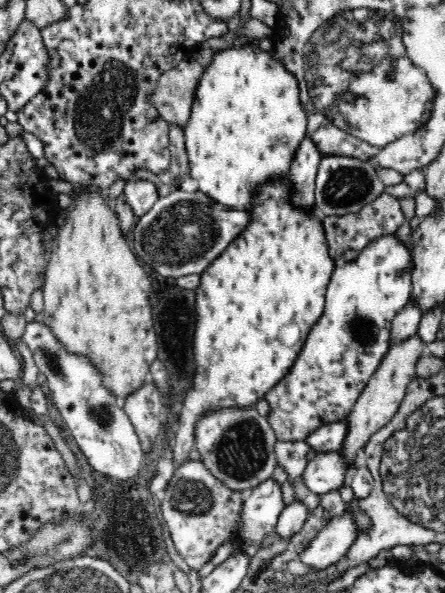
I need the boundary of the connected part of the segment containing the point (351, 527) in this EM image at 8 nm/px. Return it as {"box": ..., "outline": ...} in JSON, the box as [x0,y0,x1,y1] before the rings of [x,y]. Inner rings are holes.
{"box":[297,509,358,569],"outline":[[[348,509],[342,516],[333,518],[318,534],[299,552],[297,560],[308,569],[324,569],[339,561],[346,554],[355,539],[358,530]]]}

